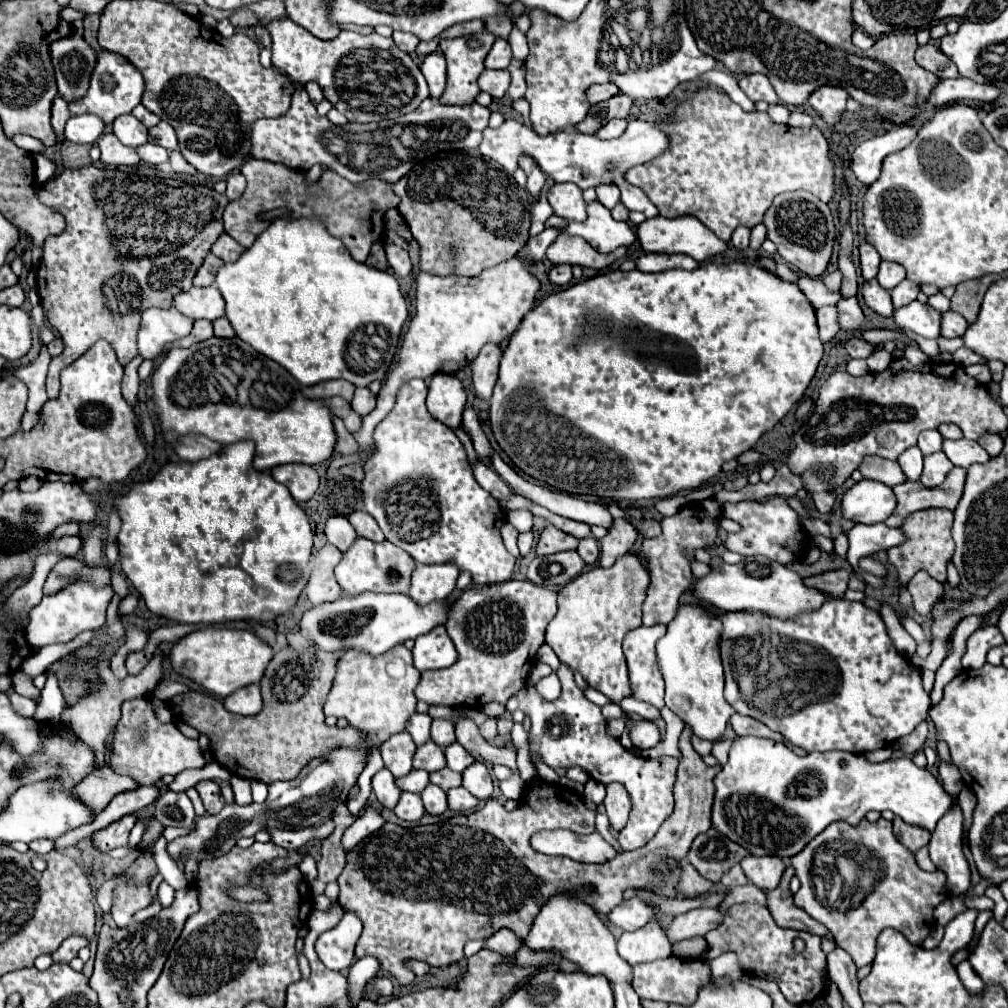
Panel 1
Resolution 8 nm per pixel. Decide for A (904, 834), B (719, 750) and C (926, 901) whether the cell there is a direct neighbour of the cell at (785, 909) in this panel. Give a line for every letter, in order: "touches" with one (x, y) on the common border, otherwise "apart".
A: apart
B: apart
C: touches (811, 917)

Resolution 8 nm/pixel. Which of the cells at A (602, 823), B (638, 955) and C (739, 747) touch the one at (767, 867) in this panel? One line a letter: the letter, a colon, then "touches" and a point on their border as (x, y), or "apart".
A: apart
B: apart
C: touches (768, 855)

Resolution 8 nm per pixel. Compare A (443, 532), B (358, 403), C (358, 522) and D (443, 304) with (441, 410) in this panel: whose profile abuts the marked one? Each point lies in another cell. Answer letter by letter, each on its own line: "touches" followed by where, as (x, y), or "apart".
A: touches (430, 412)
B: apart
C: apart
D: touches (434, 375)

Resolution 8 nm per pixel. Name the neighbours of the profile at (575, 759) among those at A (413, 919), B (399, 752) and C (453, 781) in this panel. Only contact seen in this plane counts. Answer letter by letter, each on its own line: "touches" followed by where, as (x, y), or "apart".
A: touches (667, 817)
B: apart
C: apart

